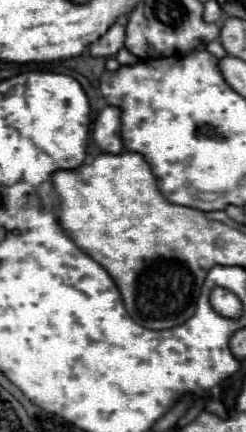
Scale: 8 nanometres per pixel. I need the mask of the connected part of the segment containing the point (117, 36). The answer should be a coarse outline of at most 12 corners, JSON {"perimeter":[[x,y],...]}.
{"perimeter":[[112,24],[88,46],[94,58],[110,58],[124,46],[124,26]]}

